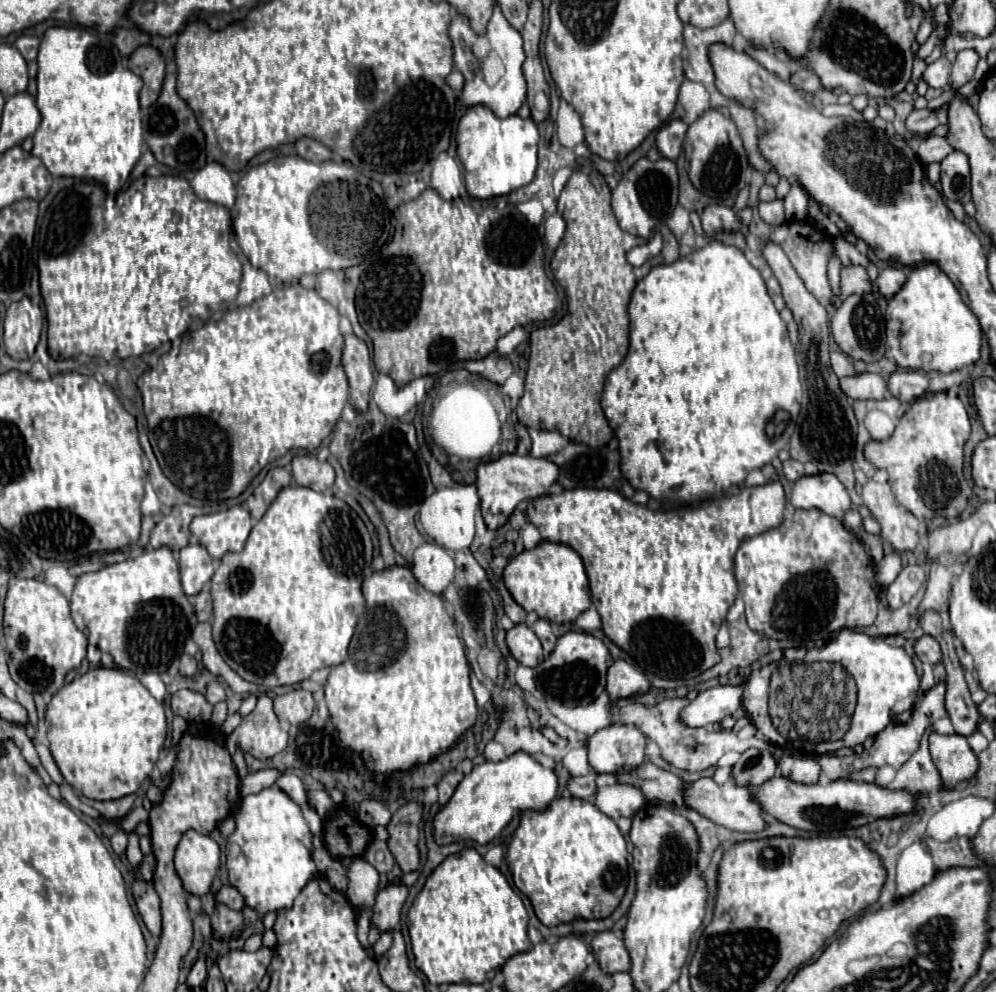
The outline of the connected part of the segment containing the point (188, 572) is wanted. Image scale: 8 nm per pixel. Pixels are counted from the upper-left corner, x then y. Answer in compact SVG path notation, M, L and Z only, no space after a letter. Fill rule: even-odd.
M191 542L181 550L179 570L181 570L181 582L183 582L185 594L193 596L193 594L201 592L203 586L213 576L211 556L207 554L207 550L201 544Z

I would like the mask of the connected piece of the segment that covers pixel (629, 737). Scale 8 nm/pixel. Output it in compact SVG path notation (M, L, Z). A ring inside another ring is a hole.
M613 724L597 730L587 740L589 764L599 774L627 772L645 760L645 736L635 726Z

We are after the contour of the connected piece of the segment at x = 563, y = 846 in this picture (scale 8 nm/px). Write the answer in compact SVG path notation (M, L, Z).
M573 796L555 798L545 810L525 810L507 846L507 864L513 884L531 900L537 918L545 926L557 926L575 918L607 918L621 902L627 882L627 844L617 824L599 812L591 800Z

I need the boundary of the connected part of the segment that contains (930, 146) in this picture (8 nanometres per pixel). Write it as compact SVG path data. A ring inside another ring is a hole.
M930 135L921 141L917 156L921 158L923 164L940 163L952 151L945 137Z

